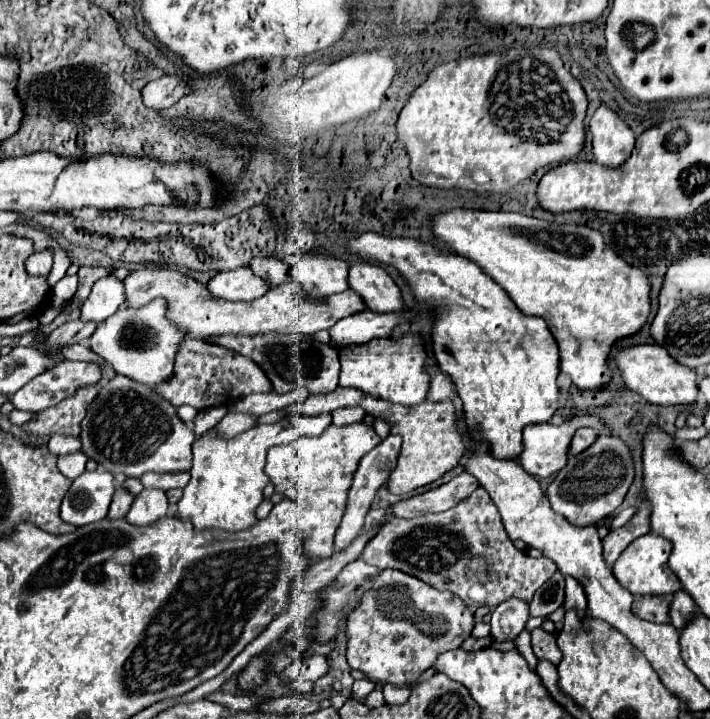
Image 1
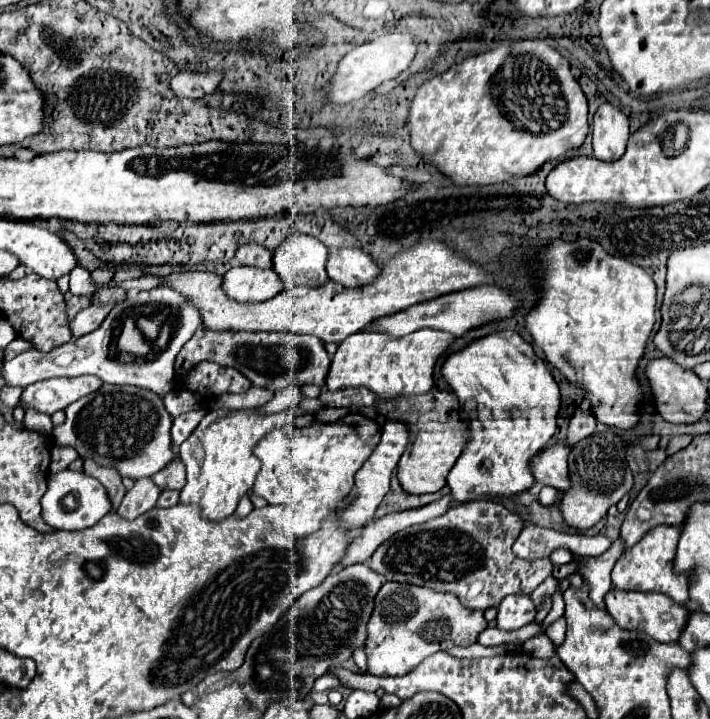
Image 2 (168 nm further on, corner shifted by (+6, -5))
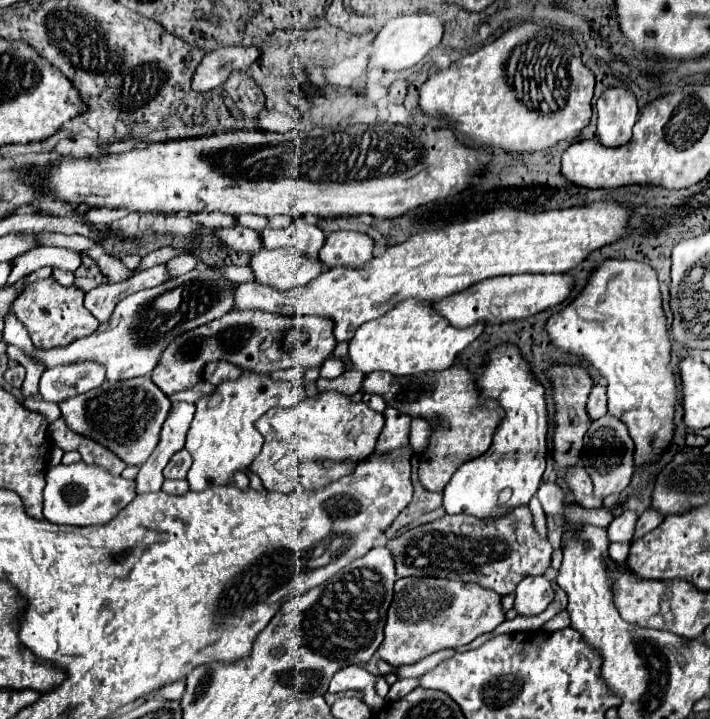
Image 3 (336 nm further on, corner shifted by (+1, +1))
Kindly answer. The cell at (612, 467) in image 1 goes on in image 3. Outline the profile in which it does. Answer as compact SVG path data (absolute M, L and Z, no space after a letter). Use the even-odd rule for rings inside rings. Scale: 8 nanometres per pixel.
M603 416L599 420L591 422L591 428L585 436L583 452L579 464L587 470L587 474L593 480L593 492L595 498L607 498L611 494L621 494L633 476L635 464L633 464L633 440L629 438L625 426L613 418L613 416Z

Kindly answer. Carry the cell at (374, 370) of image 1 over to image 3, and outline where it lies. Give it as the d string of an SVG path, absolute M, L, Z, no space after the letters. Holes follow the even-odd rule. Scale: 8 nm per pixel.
M405 300L385 316L369 320L355 332L349 342L349 360L353 370L363 374L385 370L393 376L409 376L429 370L447 370L451 368L457 352L467 348L481 332L483 324L457 330L445 318L435 314L429 302Z

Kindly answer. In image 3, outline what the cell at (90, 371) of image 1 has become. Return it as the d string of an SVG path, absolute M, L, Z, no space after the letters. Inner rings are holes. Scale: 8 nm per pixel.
M77 362L67 366L55 366L43 372L39 382L39 394L47 402L63 402L83 392L89 392L105 382L105 370L93 362Z

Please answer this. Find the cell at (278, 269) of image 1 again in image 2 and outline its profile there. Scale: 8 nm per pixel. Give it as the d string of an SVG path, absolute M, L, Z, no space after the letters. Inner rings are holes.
M250 242L246 246L238 246L234 258L238 264L244 264L244 266L272 268L272 252L268 248L264 248L262 244Z

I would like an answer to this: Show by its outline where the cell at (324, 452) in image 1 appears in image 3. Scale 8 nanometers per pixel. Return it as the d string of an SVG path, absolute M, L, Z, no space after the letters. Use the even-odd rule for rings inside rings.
M319 392L315 398L301 400L295 408L271 408L255 424L265 444L251 470L273 492L283 492L283 486L287 486L285 492L295 490L297 482L307 492L323 490L327 484L351 474L357 462L371 456L383 424L383 414L339 392Z

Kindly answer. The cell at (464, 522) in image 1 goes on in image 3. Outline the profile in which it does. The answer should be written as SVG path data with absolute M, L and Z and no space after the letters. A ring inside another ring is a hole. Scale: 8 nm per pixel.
M527 506L513 508L507 516L499 516L499 520L475 520L475 516L459 514L459 516L443 516L431 524L415 526L399 536L393 536L387 542L391 556L395 560L397 576L437 576L459 582L477 582L481 574L489 576L489 590L505 594L513 594L517 584L527 576L543 576L551 566L551 544L539 538L533 530L533 518Z

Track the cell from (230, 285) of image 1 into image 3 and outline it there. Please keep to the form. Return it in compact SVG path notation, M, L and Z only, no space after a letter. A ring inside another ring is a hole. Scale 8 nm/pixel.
M261 250L251 258L255 282L277 290L305 286L321 274L321 262L311 262L295 250Z

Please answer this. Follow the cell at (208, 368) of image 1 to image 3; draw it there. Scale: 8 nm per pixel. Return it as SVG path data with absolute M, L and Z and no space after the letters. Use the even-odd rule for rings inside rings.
M209 362L203 370L203 378L211 384L221 384L221 380L237 380L239 374L243 374L241 368L237 368L235 364L229 364L229 362Z

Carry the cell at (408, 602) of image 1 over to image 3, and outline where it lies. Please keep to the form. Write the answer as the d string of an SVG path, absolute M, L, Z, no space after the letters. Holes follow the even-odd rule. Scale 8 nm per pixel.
M399 578L393 590L395 596L387 612L385 640L377 650L379 658L391 666L415 664L437 650L465 646L505 620L501 596L477 584L441 578Z

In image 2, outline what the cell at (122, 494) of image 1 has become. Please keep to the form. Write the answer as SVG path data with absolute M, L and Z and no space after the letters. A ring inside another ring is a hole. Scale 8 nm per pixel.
M84 458L84 472L86 472L88 476L100 480L100 482L106 486L106 490L108 490L108 494L110 494L110 500L112 500L112 506L114 506L112 510L118 510L118 506L120 506L120 502L122 502L122 498L124 498L124 494L126 494L126 488L124 488L124 484L122 484L122 480L120 480L118 470L100 466L100 464L96 464L92 458Z

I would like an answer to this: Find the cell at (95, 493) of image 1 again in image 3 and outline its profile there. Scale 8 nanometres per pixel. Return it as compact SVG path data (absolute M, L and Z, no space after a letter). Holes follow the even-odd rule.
M85 462L77 464L57 464L45 474L47 486L43 490L43 516L53 524L69 526L89 526L109 522L123 506L135 498L135 482L121 476L111 476L99 466L87 466Z

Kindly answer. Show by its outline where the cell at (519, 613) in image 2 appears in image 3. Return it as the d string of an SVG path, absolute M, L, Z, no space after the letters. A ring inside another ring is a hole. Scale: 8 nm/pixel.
M545 576L525 578L519 582L515 590L515 604L519 616L535 616L541 614L553 600L553 588Z

